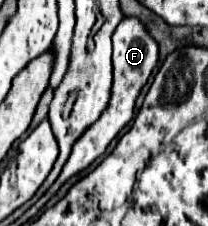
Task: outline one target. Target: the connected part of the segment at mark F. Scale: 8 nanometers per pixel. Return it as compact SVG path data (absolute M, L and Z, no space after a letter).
M123 18L121 24L117 26L115 34L113 34L113 86L111 86L111 100L109 100L107 108L103 110L103 114L99 116L99 120L95 124L91 124L91 128L87 128L79 136L79 140L73 144L71 156L69 156L67 164L63 166L63 174L61 174L63 182L67 178L71 178L73 174L85 170L93 160L97 160L107 150L109 142L119 134L119 130L133 118L135 100L141 94L141 88L147 84L147 78L149 78L151 70L157 64L157 58L159 58L159 46L147 34L145 26L137 18L131 18L131 20Z

